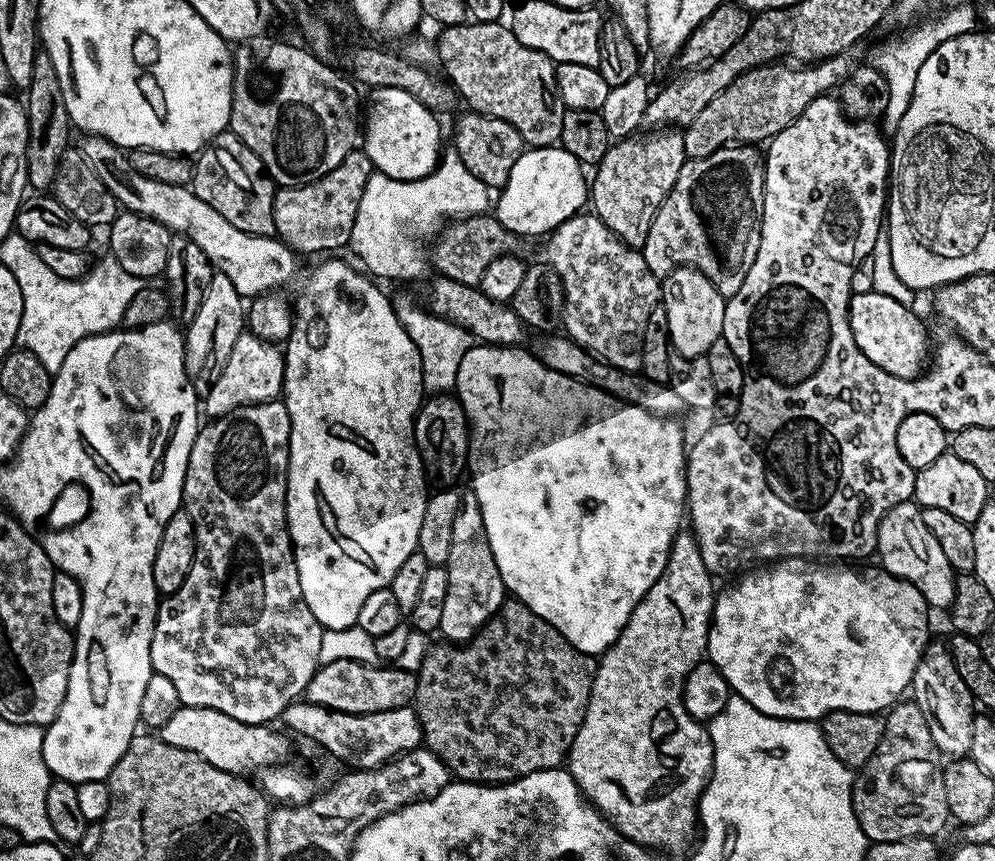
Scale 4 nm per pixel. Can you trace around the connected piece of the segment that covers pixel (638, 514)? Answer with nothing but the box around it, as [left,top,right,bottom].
[454,342,688,657]

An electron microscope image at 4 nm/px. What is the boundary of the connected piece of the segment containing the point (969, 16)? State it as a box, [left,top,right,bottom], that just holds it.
[870,4,978,134]

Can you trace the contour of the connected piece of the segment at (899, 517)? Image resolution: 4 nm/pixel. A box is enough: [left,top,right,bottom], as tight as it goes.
[875,500,957,609]

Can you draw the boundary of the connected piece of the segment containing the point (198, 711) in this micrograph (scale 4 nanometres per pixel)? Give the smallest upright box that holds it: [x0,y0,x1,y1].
[158,706,288,773]

